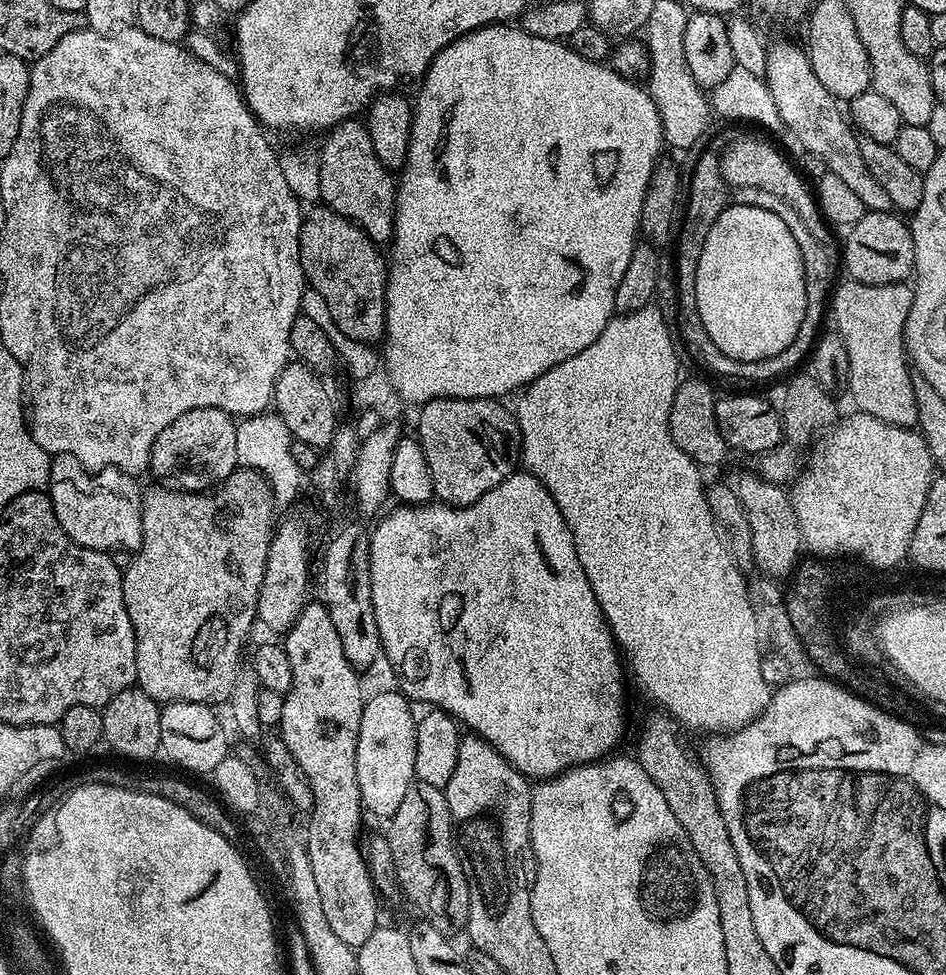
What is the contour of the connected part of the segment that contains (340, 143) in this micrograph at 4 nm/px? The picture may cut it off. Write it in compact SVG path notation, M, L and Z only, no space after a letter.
M353 118L336 125L324 138L318 155L320 200L347 220L352 220L377 246L387 245L396 230L398 184L393 173L378 162L367 127Z

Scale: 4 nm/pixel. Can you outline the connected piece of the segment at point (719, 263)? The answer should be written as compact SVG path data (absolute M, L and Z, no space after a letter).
M756 204L730 205L722 210L706 236L702 258L698 258L696 294L702 324L722 354L746 363L781 353L798 334L807 308L804 259L790 226L778 214L770 214Z

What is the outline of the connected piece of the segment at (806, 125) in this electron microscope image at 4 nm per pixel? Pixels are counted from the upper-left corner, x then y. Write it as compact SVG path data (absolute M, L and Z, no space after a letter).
M780 42L768 48L765 84L778 109L781 125L788 128L802 144L802 150L822 158L830 172L842 179L862 200L867 211L888 212L893 209L890 194L874 179L862 159L860 139L849 117L840 113L841 103L818 81L810 66L807 51L790 42Z

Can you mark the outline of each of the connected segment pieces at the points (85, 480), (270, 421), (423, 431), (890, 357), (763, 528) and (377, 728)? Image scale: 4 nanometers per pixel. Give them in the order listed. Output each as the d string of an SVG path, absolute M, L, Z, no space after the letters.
M54 454L51 462L51 478L48 493L54 506L55 517L66 534L87 549L113 551L119 546L122 550L135 552L141 546L141 498L143 491L139 481L119 468L101 468L95 472L84 468L74 454Z
M274 412L243 417L236 426L234 450L239 467L252 468L266 476L272 488L273 507L280 512L287 511L287 507L297 498L306 474L298 462L294 462L290 451L290 433L284 420Z
M438 398L430 400L419 409L420 421L415 435L426 454L426 466L432 479L432 495L441 504L465 508L478 502L482 494L494 490L510 473L517 471L521 463L520 424L511 407L496 398Z
M854 279L847 283L840 284L830 296L830 316L836 319L834 328L844 340L848 355L847 391L852 391L859 411L899 428L916 428L918 406L904 346L904 323L910 314L912 288L907 283L863 284Z
M747 474L735 485L744 507L748 533L752 539L752 559L761 573L771 578L791 577L802 554L798 518L794 514L792 497L779 484L771 484L761 476Z
M403 691L376 692L367 697L362 710L362 722L358 730L358 750L356 751L356 773L360 803L365 813L391 818L398 810L406 790L416 780L414 770L414 750L416 749L417 713L412 713L413 705Z

